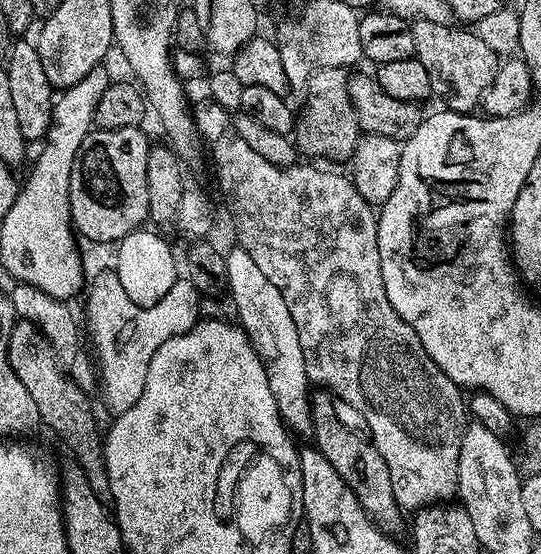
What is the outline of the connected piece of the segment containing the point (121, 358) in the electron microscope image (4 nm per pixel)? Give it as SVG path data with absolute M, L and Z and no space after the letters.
M117 270L102 271L95 277L86 299L86 319L90 322L90 335L98 354L98 371L102 374L102 399L111 416L124 414L140 401L144 381L148 381L148 365L152 365L156 349L199 322L199 300L199 291L186 277L179 277L172 289L168 289L168 293L151 307L141 307L128 298L124 285L120 285Z

